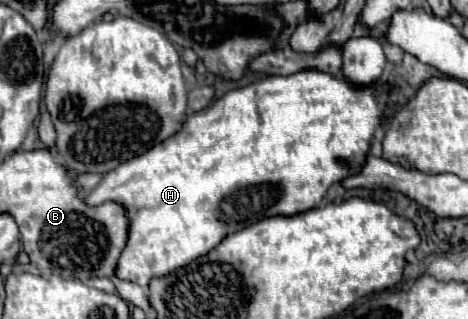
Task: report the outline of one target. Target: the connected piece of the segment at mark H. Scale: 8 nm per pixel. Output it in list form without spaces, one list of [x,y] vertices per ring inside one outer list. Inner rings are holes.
[[[303,69],[299,73],[293,75],[271,75],[271,77],[263,77],[257,83],[251,83],[247,87],[237,87],[229,93],[225,93],[221,99],[217,99],[213,105],[209,105],[207,109],[193,113],[187,117],[187,121],[183,123],[183,129],[179,133],[175,133],[175,137],[169,137],[167,141],[163,141],[163,145],[155,145],[151,147],[147,153],[125,161],[123,165],[119,165],[117,169],[109,171],[101,183],[87,195],[87,205],[101,205],[105,201],[117,201],[121,205],[127,207],[129,211],[129,241],[127,247],[123,249],[121,257],[119,257],[119,265],[115,269],[119,279],[127,279],[133,283],[139,283],[141,287],[147,287],[149,281],[153,277],[161,277],[167,275],[187,263],[191,263],[193,259],[197,259],[199,255],[209,253],[213,247],[217,247],[221,243],[223,237],[227,237],[229,233],[241,231],[249,225],[253,225],[255,221],[261,221],[263,217],[271,217],[271,215],[295,215],[307,209],[313,209],[317,205],[321,205],[327,189],[337,183],[343,181],[349,175],[355,175],[361,171],[361,167],[367,161],[369,155],[369,147],[371,147],[371,139],[375,135],[375,129],[379,125],[383,125],[383,117],[385,117],[385,107],[387,107],[387,99],[389,99],[389,85],[383,83],[381,85],[381,93],[375,93],[375,87],[357,87],[353,83],[349,83],[345,77],[335,77],[331,73],[323,73],[317,69]]]

